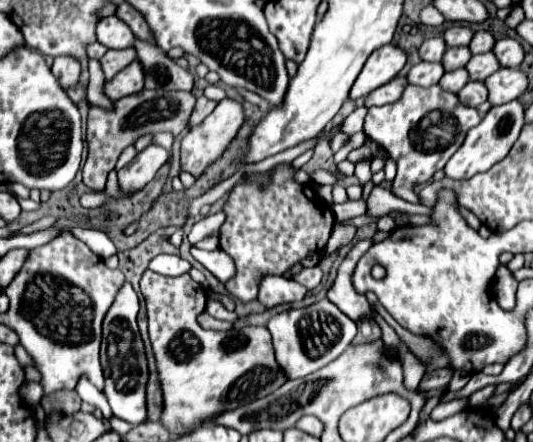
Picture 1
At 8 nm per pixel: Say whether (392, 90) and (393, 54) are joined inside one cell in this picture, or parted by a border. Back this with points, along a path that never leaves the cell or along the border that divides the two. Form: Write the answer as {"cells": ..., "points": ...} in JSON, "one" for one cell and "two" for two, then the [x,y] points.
{"cells":"two","points":[[361,101],[372,93],[374,89],[385,85],[398,75]]}

